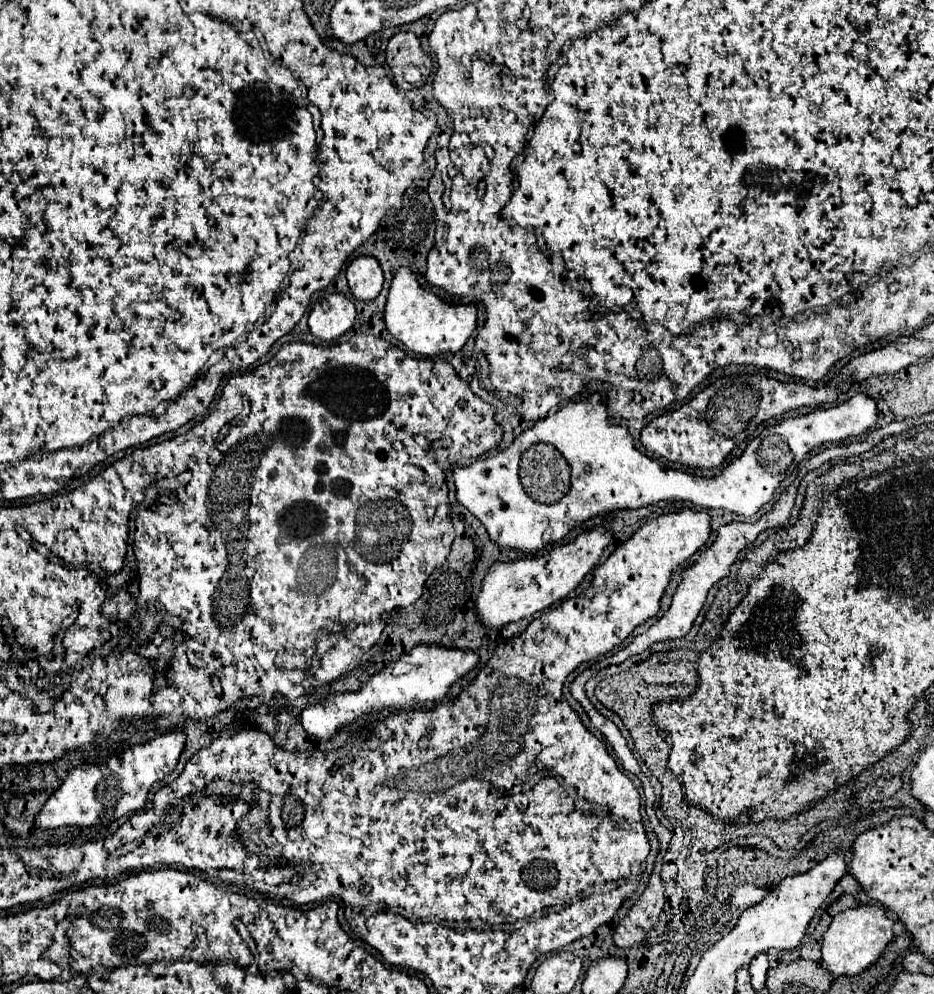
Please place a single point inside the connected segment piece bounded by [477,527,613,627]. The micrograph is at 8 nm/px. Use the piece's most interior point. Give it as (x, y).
(511, 591)

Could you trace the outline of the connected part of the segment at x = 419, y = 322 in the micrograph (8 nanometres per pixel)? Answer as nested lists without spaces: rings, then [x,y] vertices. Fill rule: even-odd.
[[[399,267],[387,295],[385,325],[395,339],[405,343],[407,349],[417,355],[433,357],[445,351],[457,353],[477,327],[477,307],[465,303],[445,303],[433,291],[423,289],[411,269]]]

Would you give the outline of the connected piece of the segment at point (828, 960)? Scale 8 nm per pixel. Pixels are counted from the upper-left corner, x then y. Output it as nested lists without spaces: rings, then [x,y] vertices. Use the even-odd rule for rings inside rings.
[[[857,905],[853,909],[845,909],[833,917],[829,929],[823,933],[823,957],[821,965],[831,971],[835,977],[839,975],[857,975],[873,965],[887,943],[893,939],[893,919],[879,905]]]

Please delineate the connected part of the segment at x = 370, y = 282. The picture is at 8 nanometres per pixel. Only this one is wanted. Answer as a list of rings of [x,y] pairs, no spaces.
[[[369,255],[355,257],[347,265],[347,281],[351,293],[361,301],[371,301],[379,295],[383,287],[383,271],[379,261]]]

